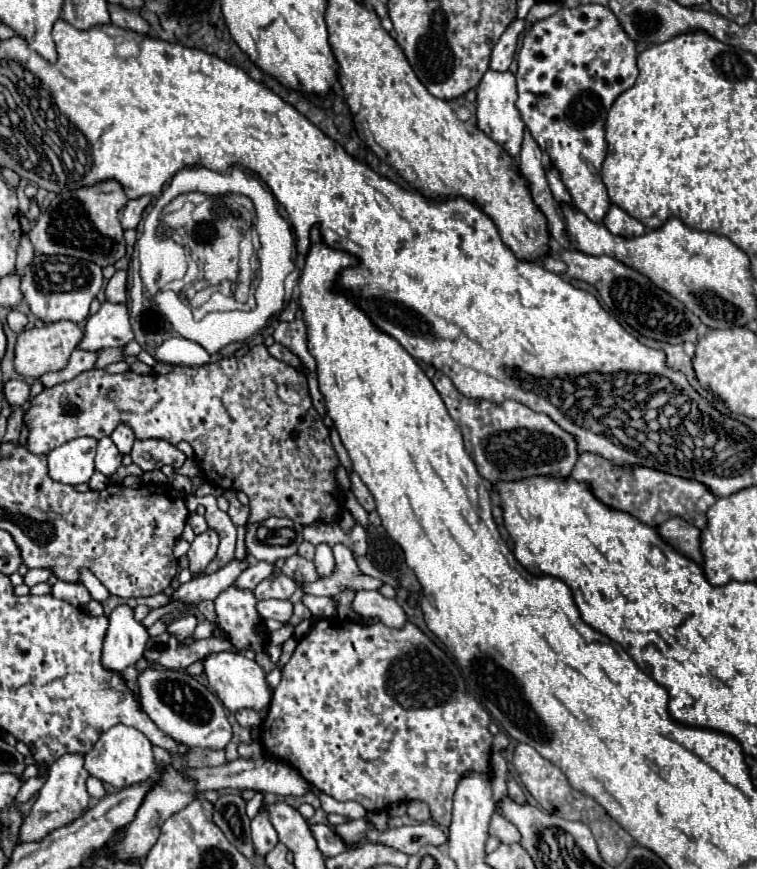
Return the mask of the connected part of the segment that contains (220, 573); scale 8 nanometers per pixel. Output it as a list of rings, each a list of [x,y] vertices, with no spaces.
[[[246,555],[242,561],[232,559],[228,565],[224,565],[222,569],[218,569],[212,575],[196,575],[190,583],[184,583],[178,587],[178,591],[172,595],[170,605],[166,607],[158,607],[152,609],[148,613],[148,617],[142,621],[144,627],[150,627],[154,621],[158,621],[162,615],[174,611],[174,609],[182,609],[188,607],[190,603],[198,603],[202,599],[216,599],[218,593],[226,591],[230,585],[234,585],[234,581],[240,577],[240,573],[244,569],[248,569],[250,565],[250,557]]]

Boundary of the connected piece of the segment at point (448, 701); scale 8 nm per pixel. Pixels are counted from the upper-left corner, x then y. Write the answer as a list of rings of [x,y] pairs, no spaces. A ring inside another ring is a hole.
[[[338,617],[316,621],[312,631],[298,643],[294,655],[282,669],[282,681],[274,689],[274,699],[268,709],[268,715],[264,723],[260,725],[260,741],[262,749],[268,757],[282,759],[286,765],[294,767],[308,783],[318,787],[322,793],[334,797],[336,801],[356,801],[366,811],[378,813],[388,811],[394,803],[406,803],[406,801],[424,801],[430,807],[432,821],[448,827],[450,825],[450,813],[452,813],[452,797],[454,789],[458,785],[458,777],[462,773],[470,773],[474,769],[476,773],[490,773],[490,751],[492,751],[492,733],[488,731],[488,725],[492,723],[488,711],[466,691],[464,679],[450,659],[446,651],[442,651],[428,635],[424,635],[414,623],[406,623],[402,629],[394,629],[388,625],[382,625],[380,621],[374,625],[360,625],[354,621],[344,621]]]

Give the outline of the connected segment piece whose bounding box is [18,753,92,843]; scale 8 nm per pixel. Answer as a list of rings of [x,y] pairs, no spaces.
[[[72,753],[62,755],[58,761],[52,763],[44,787],[40,789],[28,817],[20,825],[20,831],[18,831],[18,841],[20,843],[42,841],[42,837],[46,837],[46,833],[52,833],[54,829],[60,829],[62,825],[68,825],[70,821],[76,821],[78,817],[82,817],[82,813],[88,811],[92,797],[86,791],[88,771],[82,765],[84,765],[84,757],[78,755],[78,753],[76,755],[72,755]]]

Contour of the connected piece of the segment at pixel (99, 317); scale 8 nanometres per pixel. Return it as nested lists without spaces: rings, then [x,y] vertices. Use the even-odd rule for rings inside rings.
[[[106,301],[96,315],[88,317],[84,339],[80,341],[78,349],[100,351],[106,347],[126,347],[130,341],[134,341],[134,333],[130,327],[126,303],[114,305]]]

